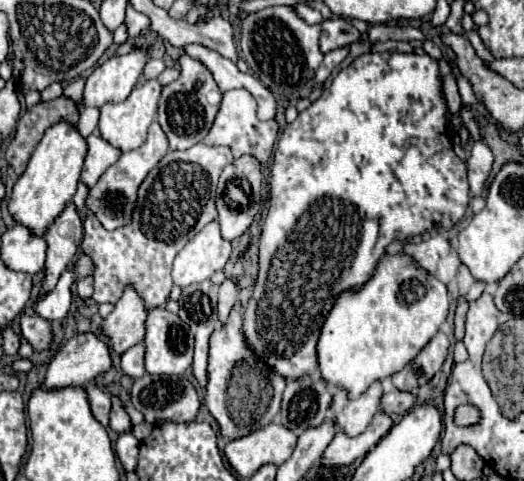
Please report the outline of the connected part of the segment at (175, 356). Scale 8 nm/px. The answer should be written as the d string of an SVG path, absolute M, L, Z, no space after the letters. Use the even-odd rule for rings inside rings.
M156 307L148 313L144 345L146 345L146 371L150 375L182 375L192 365L194 353L192 331L184 321L180 321L178 315L170 313L168 309Z

